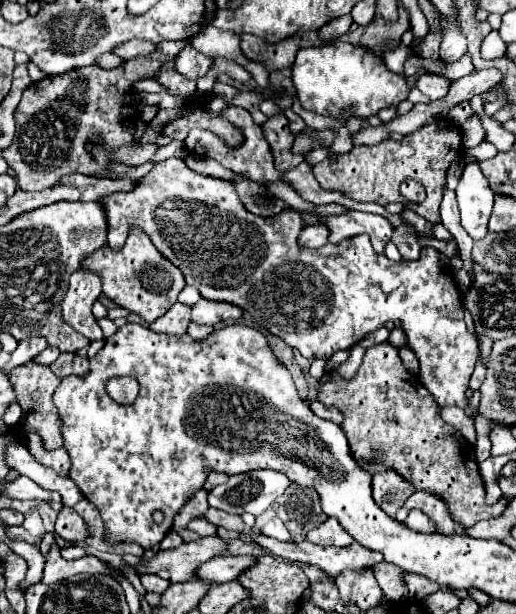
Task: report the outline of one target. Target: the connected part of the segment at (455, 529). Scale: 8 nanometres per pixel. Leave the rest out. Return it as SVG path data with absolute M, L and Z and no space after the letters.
M418 490L414 496L410 496L410 500L406 500L406 504L400 508L398 516L408 516L408 512L412 508L422 510L436 524L438 534L466 536L466 528L452 518L448 504L440 496L436 496L436 494L428 492L428 490Z

